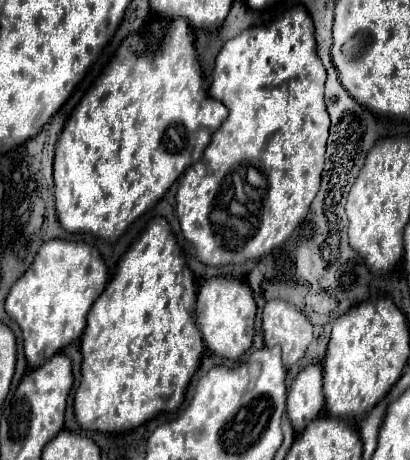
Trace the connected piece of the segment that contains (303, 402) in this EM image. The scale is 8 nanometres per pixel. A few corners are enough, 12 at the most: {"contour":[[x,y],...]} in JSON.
{"contour":[[308,366],[288,390],[286,412],[296,434],[324,406],[322,368]]}

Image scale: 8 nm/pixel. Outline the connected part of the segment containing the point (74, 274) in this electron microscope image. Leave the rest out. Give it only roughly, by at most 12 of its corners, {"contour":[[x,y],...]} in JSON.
{"contour":[[48,240],[8,292],[38,368],[76,342],[108,280],[94,246]]}

